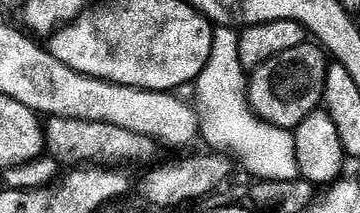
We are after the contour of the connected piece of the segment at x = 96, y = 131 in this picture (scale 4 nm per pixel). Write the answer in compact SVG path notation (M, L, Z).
M52 116L45 121L44 131L46 133L45 151L49 159L57 160L62 166L126 166L122 164L134 164L137 160L148 159L156 148L155 141L146 136L132 134L132 130L120 130L120 126L108 126L104 122L84 122L76 118Z

